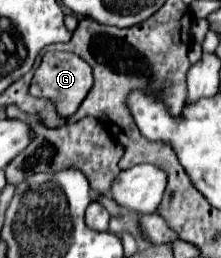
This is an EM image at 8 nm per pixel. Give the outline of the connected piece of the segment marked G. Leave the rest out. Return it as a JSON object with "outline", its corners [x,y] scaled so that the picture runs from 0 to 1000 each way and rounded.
{"outline":[[[339,205],[312,213],[195,213],[195,236],[176,252],[176,267],[158,275],[149,322],[140,322],[140,360],[158,376],[213,376],[258,407],[258,430],[294,453],[330,446],[330,422],[357,422],[367,391],[385,384],[385,368],[403,360],[403,345],[421,337],[421,275],[403,267],[403,252],[348,221]]]}

